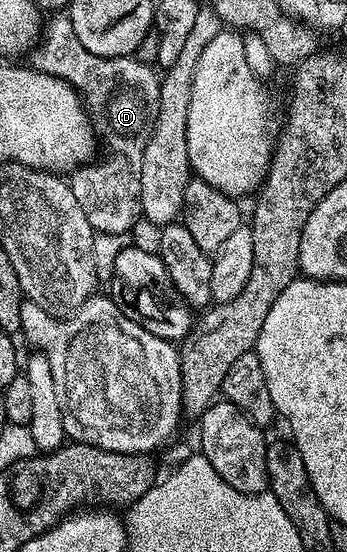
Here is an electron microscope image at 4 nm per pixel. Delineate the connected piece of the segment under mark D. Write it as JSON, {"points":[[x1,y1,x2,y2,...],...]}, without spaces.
{"points":[[70,17,52,18,55,19,48,26,46,23,42,27,41,37,30,51,30,69,65,80,78,92,102,149,103,146,107,149,103,158,101,154,86,166,71,171,69,181,73,197,77,199,77,204,81,204,81,212,85,212,96,232,126,235,142,215,142,156,145,155,158,114,160,75,155,75,135,56,93,56,93,52,89,52,89,48,77,40]]}

